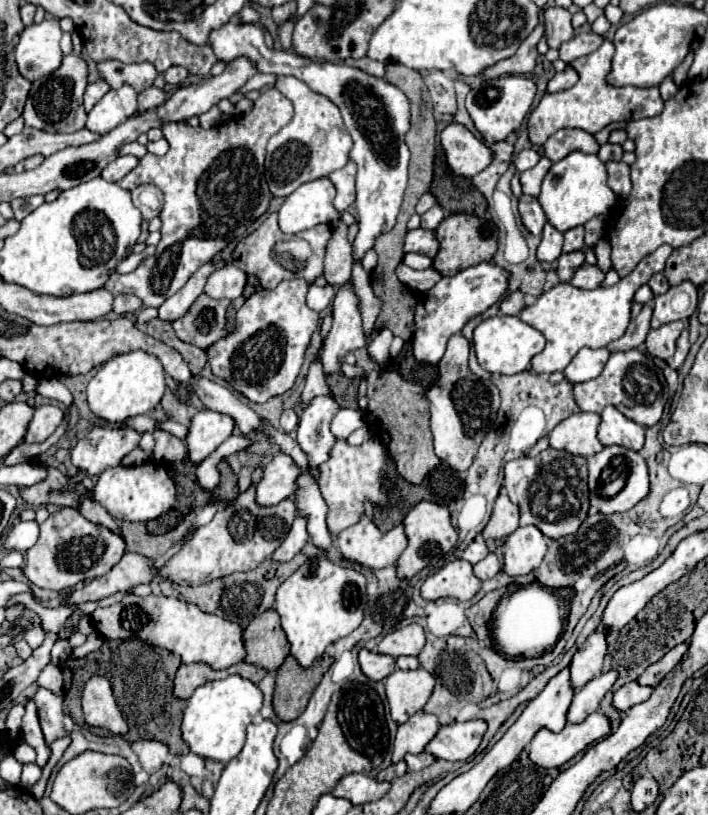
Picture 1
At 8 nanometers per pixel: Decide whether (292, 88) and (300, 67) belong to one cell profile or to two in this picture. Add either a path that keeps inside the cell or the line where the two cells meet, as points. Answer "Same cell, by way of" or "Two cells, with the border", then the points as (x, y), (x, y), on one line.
Two cells, with the border (277, 75), (295, 76), (295, 78), (306, 82), (311, 90), (326, 96), (333, 104), (336, 104), (352, 141)

